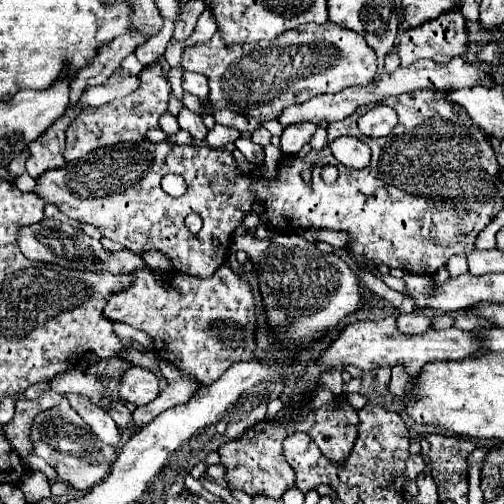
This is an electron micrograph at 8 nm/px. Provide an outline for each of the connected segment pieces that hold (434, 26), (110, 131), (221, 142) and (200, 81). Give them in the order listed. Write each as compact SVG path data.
M449 11L449 15L441 15L441 19L433 23L425 23L405 31L399 39L397 53L401 57L401 67L409 67L417 59L433 59L439 63L447 63L457 55L465 55L467 47L469 47L469 39L467 39L465 17L461 15L461 11Z
M159 61L145 67L139 73L141 79L141 87L125 97L125 101L113 101L101 107L85 107L67 127L67 147L63 157L67 161L73 159L81 159L85 157L85 153L97 149L97 147L105 147L105 145L113 145L119 141L141 141L145 139L147 131L153 127L159 127L159 117L167 111L167 99L169 99L169 91L171 85L167 83L167 79L161 73Z
M215 125L209 133L207 133L207 143L211 147L225 147L227 143L233 143L235 139L239 139L241 133L235 127L225 127L225 125Z
M183 73L183 89L197 95L199 99L207 99L209 95L209 85L207 77L203 73Z

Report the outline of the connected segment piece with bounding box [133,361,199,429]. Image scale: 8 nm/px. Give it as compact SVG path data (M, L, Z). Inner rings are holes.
M159 361L159 369L161 369L161 375L167 377L167 387L159 393L159 397L155 401L133 411L133 421L139 429L145 427L149 421L153 421L159 413L163 413L175 405L187 403L191 399L191 395L195 395L195 391L199 389L199 381L193 375L179 371L173 363Z

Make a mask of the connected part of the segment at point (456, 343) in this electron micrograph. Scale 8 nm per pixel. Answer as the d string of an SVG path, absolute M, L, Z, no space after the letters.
M389 315L379 321L359 321L353 325L347 325L343 333L339 335L337 341L323 353L319 363L309 363L307 373L301 379L301 385L309 391L315 389L317 379L323 371L331 367L359 367L361 371L373 371L377 367L389 365L403 365L409 375L409 383L413 385L423 369L423 365L433 363L433 361L449 361L449 359L465 359L469 355L481 355L485 347L479 343L477 335L473 331L461 331L461 329L433 329L427 331L425 335L405 335L397 331L397 317Z

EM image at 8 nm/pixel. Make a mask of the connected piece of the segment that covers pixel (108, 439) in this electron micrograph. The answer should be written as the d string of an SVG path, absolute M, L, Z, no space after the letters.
M65 395L71 403L71 407L83 417L83 421L93 429L93 433L107 445L117 447L121 441L121 431L115 425L115 421L109 417L109 413L97 405L93 405L83 395Z

